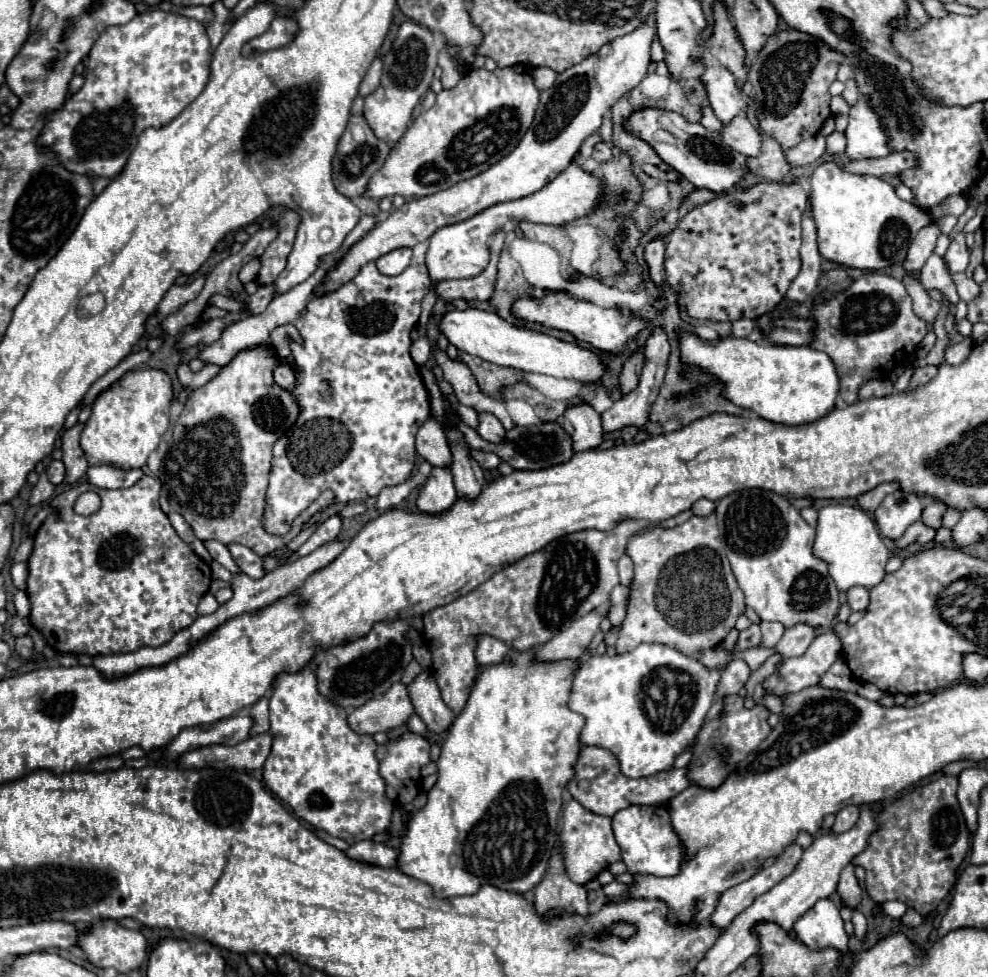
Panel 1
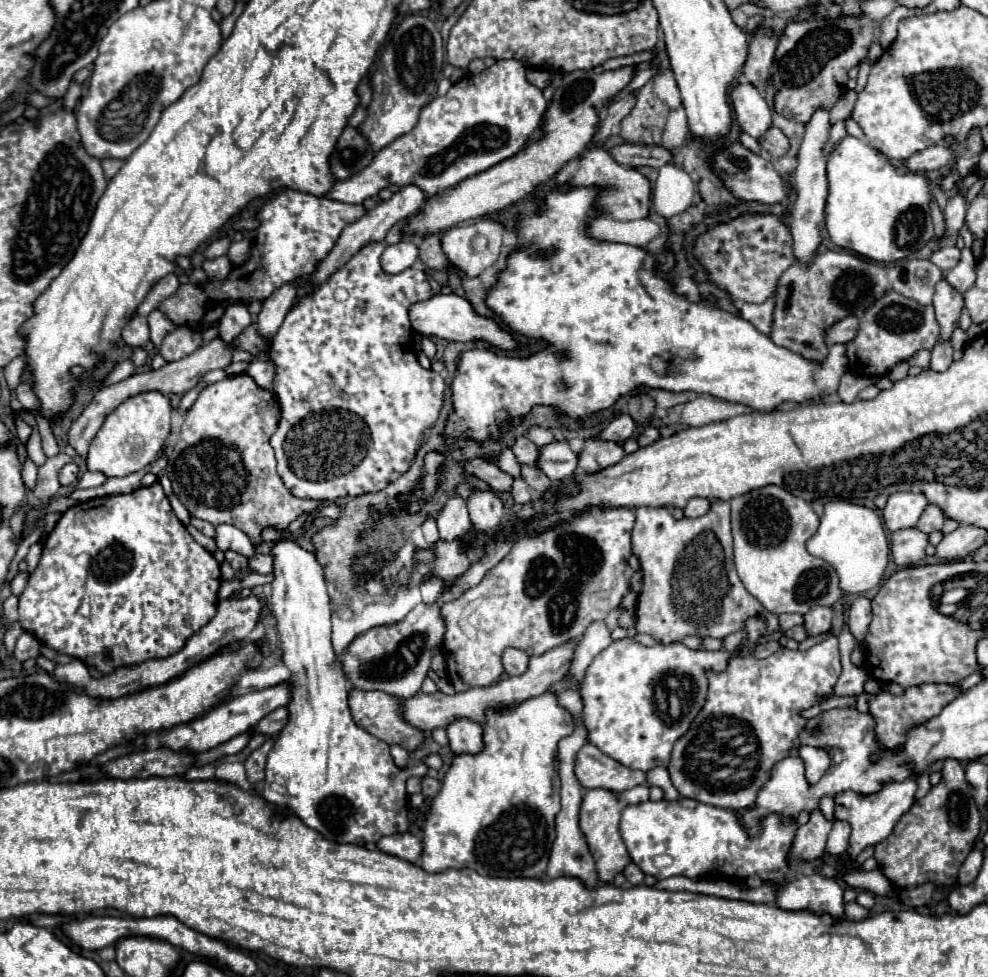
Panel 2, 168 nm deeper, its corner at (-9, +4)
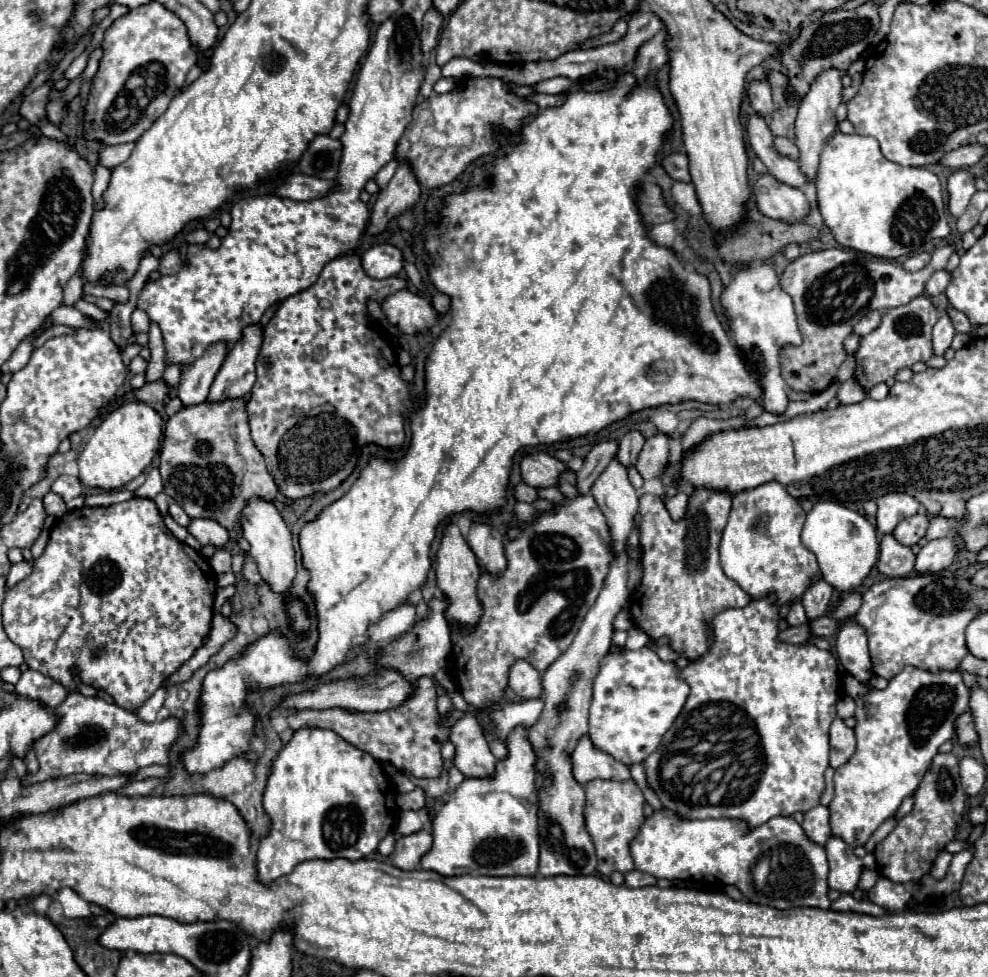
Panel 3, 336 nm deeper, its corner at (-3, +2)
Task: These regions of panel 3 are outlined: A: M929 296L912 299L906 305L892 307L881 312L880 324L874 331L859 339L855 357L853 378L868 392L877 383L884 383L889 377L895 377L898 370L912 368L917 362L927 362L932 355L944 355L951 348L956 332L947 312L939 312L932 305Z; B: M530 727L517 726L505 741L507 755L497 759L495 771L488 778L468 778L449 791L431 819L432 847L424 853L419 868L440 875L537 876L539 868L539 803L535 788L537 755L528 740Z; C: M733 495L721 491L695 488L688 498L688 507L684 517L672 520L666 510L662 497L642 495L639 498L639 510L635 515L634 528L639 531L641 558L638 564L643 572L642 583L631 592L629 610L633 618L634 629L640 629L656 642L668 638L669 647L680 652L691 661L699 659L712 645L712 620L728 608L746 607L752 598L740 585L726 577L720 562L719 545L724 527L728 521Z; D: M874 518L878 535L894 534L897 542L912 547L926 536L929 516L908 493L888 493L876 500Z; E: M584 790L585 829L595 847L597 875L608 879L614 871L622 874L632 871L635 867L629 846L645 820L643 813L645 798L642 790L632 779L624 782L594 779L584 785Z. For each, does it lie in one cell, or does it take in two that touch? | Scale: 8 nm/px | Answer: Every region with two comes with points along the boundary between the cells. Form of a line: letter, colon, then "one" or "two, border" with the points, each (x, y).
A: two, border (942, 313), (936, 320), (930, 333), (933, 354)
B: one
C: one
D: two, border (921, 511), (919, 510), (910, 516), (906, 516), (893, 529), (893, 533)
E: one

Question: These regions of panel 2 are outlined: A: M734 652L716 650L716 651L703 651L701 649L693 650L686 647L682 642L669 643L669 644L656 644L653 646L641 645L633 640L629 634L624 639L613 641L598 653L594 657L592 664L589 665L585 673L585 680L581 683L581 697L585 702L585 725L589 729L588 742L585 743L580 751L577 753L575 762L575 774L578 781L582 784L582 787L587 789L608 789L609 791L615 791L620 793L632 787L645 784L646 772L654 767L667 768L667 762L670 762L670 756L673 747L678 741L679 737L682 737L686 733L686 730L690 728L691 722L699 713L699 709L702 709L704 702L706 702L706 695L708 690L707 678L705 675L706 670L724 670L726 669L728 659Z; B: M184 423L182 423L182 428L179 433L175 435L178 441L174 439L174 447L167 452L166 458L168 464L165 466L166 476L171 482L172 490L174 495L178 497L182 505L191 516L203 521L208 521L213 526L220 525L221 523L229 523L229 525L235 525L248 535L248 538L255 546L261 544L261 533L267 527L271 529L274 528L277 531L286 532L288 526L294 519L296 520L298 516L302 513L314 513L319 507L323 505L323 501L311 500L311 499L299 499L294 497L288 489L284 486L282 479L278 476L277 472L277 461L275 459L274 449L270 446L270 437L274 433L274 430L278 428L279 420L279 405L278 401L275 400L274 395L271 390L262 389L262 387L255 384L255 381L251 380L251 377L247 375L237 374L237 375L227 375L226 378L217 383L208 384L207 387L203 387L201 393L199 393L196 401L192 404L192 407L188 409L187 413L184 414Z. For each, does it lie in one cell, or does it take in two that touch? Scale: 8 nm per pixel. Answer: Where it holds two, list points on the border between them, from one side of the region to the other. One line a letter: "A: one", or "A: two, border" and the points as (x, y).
A: two, border (588, 742), (595, 744), (625, 766), (645, 772)
B: one

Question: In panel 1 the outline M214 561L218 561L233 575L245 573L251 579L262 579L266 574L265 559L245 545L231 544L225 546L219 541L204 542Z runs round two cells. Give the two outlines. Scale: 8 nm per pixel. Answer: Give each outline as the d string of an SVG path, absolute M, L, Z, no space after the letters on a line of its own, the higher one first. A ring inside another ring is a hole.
M211 540L204 542L207 551L211 554L211 557L214 561L218 561L220 565L223 565L227 571L231 572L233 575L239 575L241 569L233 557L231 552L229 552L228 546L225 546L219 541Z
M231 544L228 549L242 573L245 573L251 579L262 579L262 577L265 577L265 559L257 555L255 551L240 544Z

